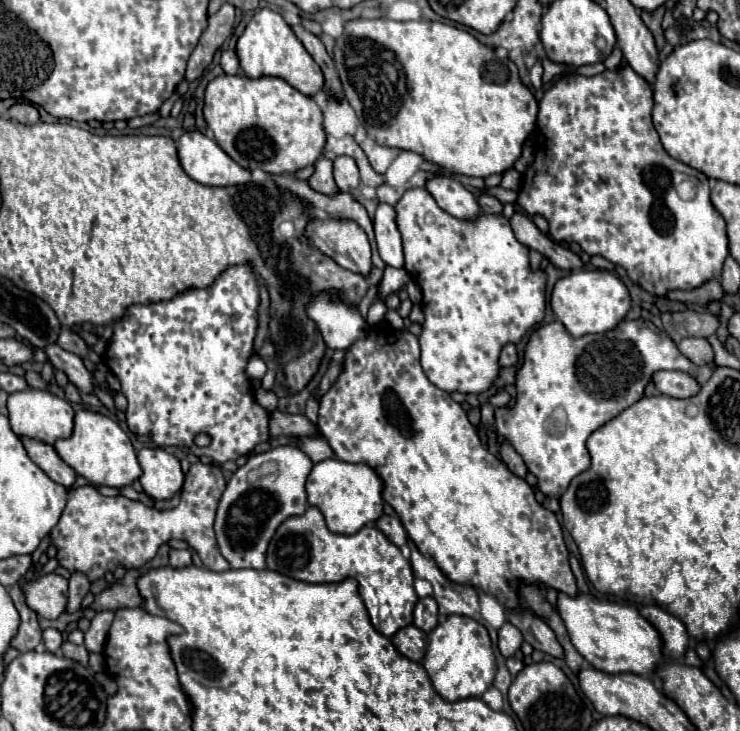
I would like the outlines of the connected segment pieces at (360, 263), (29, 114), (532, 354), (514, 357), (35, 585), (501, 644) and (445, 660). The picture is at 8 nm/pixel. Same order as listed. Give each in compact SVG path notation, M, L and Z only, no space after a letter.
M316 219L308 225L308 237L316 249L336 259L340 267L352 273L362 273L364 277L370 275L374 267L370 259L370 243L356 223Z
M18 103L18 105L12 105L8 109L8 117L12 121L18 121L22 125L34 125L40 121L40 115L38 115L38 109L30 103Z
M644 319L622 321L618 327L598 333L572 339L560 321L540 325L528 339L524 347L524 361L516 371L516 403L514 407L498 407L494 413L496 441L512 443L514 449L524 459L530 473L536 475L538 487L546 497L560 499L568 489L570 481L588 471L590 453L586 447L588 437L604 427L608 421L618 417L622 411L644 399L644 389L652 381L656 371L690 371L694 373L696 365L690 363L676 347L676 343L654 325Z
M506 343L500 351L500 359L498 359L500 367L512 367L518 363L518 353L516 353L516 347L514 343Z
M48 573L38 581L32 581L24 587L26 603L38 615L46 619L58 619L66 611L68 603L68 579L56 573Z
M506 621L506 623L502 625L502 629L498 631L498 649L500 649L500 653L502 653L504 657L512 657L512 655L520 649L522 641L524 641L524 639L522 639L520 629L514 627L510 621Z
M450 615L444 623L430 631L422 665L428 671L434 689L448 701L482 697L482 693L492 687L492 679L496 675L494 649L486 627L462 615Z

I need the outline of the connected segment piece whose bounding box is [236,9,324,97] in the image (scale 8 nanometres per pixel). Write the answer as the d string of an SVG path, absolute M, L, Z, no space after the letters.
M260 9L254 13L248 27L238 37L236 53L240 59L242 71L252 79L262 77L262 75L280 77L308 97L316 95L324 87L322 69L310 57L310 53L304 49L304 45L296 39L294 31L288 27L288 23L282 19L282 15L272 9Z

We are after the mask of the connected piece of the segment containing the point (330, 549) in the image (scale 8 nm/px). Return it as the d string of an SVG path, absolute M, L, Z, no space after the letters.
M308 507L302 515L288 517L276 529L268 545L266 563L268 569L306 583L338 583L354 577L372 625L386 637L392 637L398 629L412 623L418 595L412 587L414 575L410 561L404 559L402 551L394 543L388 543L388 537L374 525L366 525L354 535L338 535L328 531L318 507Z

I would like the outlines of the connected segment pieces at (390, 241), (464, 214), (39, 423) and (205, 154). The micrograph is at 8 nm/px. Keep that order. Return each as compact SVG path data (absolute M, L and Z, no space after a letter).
M388 203L378 205L374 215L374 233L382 261L390 267L404 267L402 237L396 225L396 209L392 205Z
M434 177L428 181L426 189L432 193L436 203L456 219L474 221L482 213L476 197L462 183L450 177Z
M26 389L26 391L12 393L8 397L8 413L10 413L8 415L10 427L18 437L36 439L48 445L54 445L58 439L68 439L74 429L74 409L66 399L60 399L50 391Z
M200 131L184 133L178 139L178 155L184 171L202 185L228 187L250 181L250 171L232 161L216 141Z

